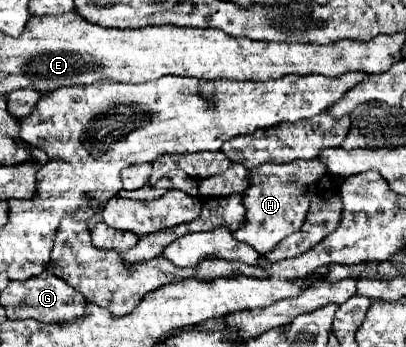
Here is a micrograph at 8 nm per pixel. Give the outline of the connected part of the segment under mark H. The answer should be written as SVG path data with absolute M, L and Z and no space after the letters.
M318 159L312 161L298 161L298 163L284 163L274 165L266 163L262 167L256 167L254 171L248 171L250 185L244 191L246 195L246 219L244 225L234 231L234 237L238 241L244 241L252 245L260 255L266 255L266 251L272 251L278 241L298 231L306 219L306 213L310 209L310 199L314 191L318 189L318 183L322 177L326 177L326 167L318 163Z

